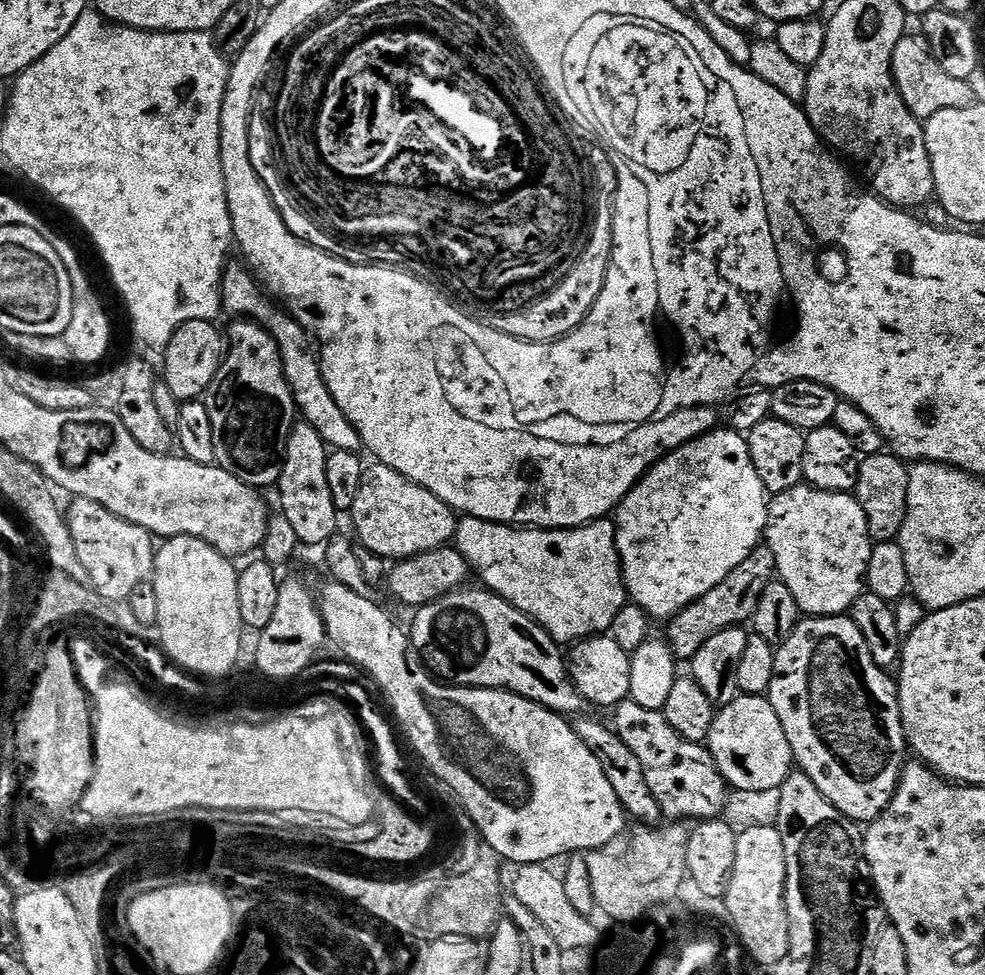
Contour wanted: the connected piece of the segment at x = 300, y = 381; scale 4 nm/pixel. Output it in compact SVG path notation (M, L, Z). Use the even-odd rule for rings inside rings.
M232 262L225 267L222 285L223 307L227 311L229 308L232 312L240 312L236 314L244 318L251 318L255 323L264 325L264 329L276 339L280 354L284 358L284 373L288 379L288 385L292 387L292 397L296 399L299 415L318 430L329 449L360 452L362 445L358 430L352 425L350 418L346 418L346 414L338 406L338 402L334 402L324 381L324 375L320 373L320 361L317 353L313 349L312 352L308 349L309 333L305 332L302 325L293 320L287 311L279 312L267 300L269 297L266 295L265 289L258 283L257 277L243 263L240 264Z

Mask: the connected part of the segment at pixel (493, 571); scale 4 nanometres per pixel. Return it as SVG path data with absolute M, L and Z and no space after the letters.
M461 515L456 525L454 546L467 558L469 567L480 575L479 583L541 624L552 639L568 646L573 642L607 633L626 605L624 570L616 549L616 525L611 519L596 520L581 528L534 528L499 524Z

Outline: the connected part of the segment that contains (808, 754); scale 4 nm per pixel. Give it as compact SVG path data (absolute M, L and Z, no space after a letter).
M847 615L842 616L813 616L801 619L796 628L790 634L788 640L783 641L776 648L776 677L772 685L768 687L767 699L771 700L782 726L786 730L786 736L792 747L792 759L798 765L799 771L805 772L809 778L822 790L824 797L842 814L846 814L851 820L857 822L871 822L883 816L892 807L900 786L900 773L904 770L906 757L909 755L910 745L904 738L904 723L900 713L900 693L895 679L892 680L887 671L874 662L874 654L870 654L870 646L858 630L858 626Z

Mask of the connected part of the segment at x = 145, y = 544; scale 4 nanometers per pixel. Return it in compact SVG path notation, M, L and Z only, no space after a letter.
M76 498L71 503L66 508L68 529L74 538L74 550L78 550L78 562L82 562L88 575L91 591L98 593L103 600L131 601L134 590L149 583L156 570L158 548L152 533L142 526L134 526L134 522L118 518L106 510L106 506L93 500Z

